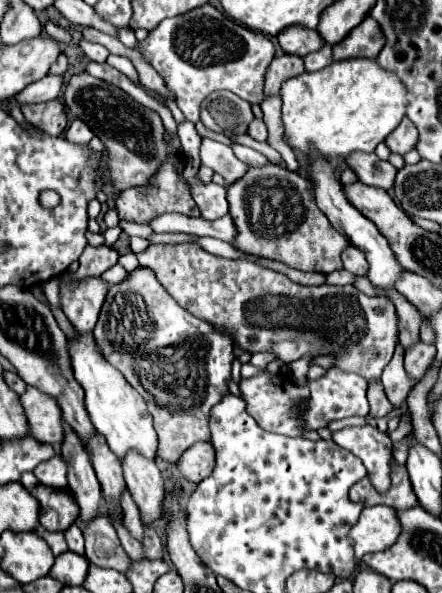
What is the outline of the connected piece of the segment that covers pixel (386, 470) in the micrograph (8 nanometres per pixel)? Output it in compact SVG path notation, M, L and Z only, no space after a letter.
M372 425L344 427L332 433L332 441L354 453L368 469L368 477L378 493L390 489L390 461L392 441L386 433Z

